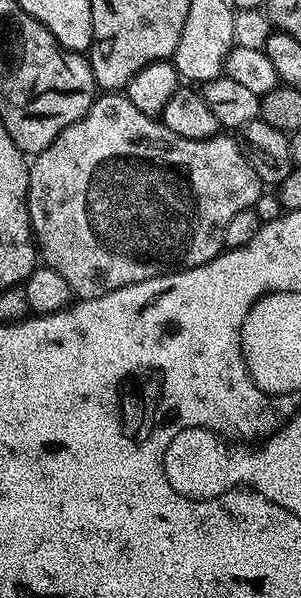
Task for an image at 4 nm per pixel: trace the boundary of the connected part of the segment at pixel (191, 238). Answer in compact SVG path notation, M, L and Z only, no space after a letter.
M100 93L90 105L90 109L74 125L62 129L58 137L45 151L31 160L28 169L28 216L32 222L32 233L38 248L39 258L43 266L54 269L54 273L65 279L70 285L73 296L77 300L93 299L114 293L126 285L141 283L159 275L167 275L173 271L182 271L185 267L197 267L208 263L225 250L224 230L227 223L237 215L257 206L262 184L258 173L246 161L244 150L239 142L228 133L212 135L209 139L187 139L178 137L178 133L170 133L166 125L159 119L137 109L124 93Z

